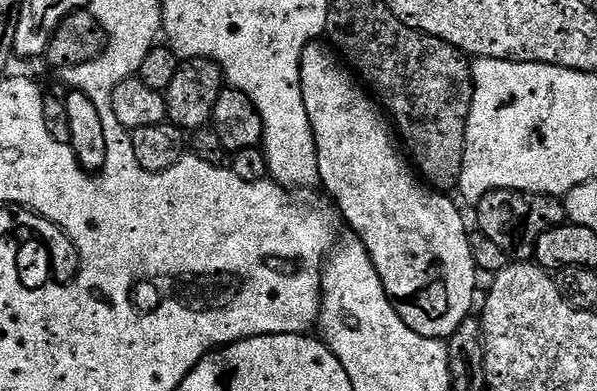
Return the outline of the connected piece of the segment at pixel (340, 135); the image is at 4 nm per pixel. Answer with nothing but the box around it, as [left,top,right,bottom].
[300,42,480,341]

